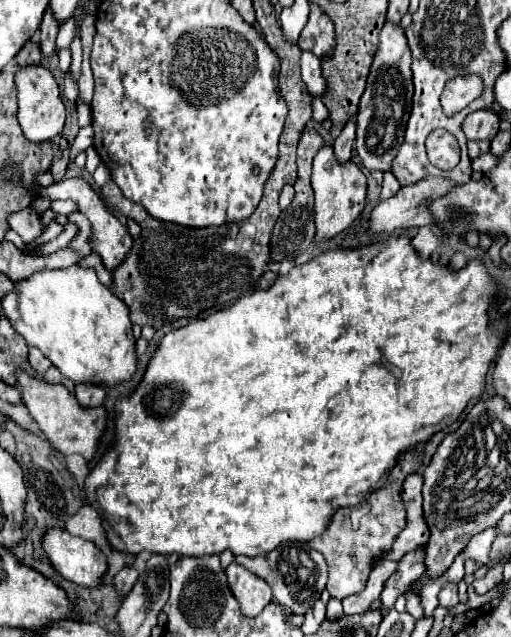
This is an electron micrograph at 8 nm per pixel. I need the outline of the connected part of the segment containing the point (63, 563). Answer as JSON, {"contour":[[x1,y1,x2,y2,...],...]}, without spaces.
{"contour":[[50,529,46,533,44,549,64,579,80,587,102,585,102,577,108,571,108,561,92,541,72,537,66,529]]}

